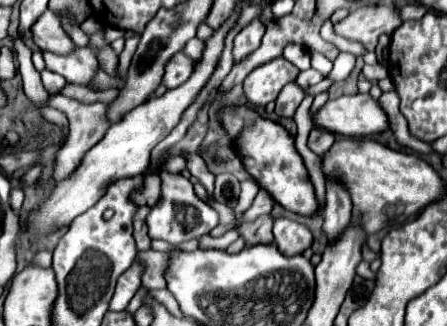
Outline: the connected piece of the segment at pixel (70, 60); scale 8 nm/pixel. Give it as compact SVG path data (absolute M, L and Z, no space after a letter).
M102 26L98 32L90 34L90 44L86 48L76 48L70 56L44 52L46 70L64 76L66 82L88 86L98 66L94 52L98 52L98 48L104 48L104 46L106 46L106 28Z

